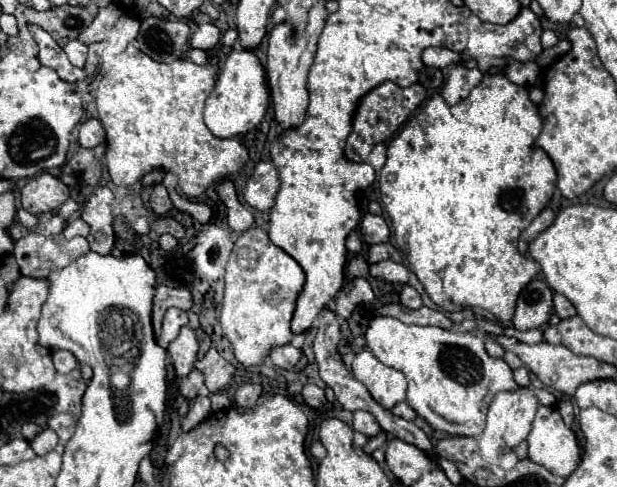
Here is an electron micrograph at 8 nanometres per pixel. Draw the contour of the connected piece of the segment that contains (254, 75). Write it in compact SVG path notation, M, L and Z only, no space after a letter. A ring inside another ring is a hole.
M233 50L219 70L217 84L205 102L205 126L219 138L233 138L245 134L261 124L269 106L269 86L265 68L253 50Z

